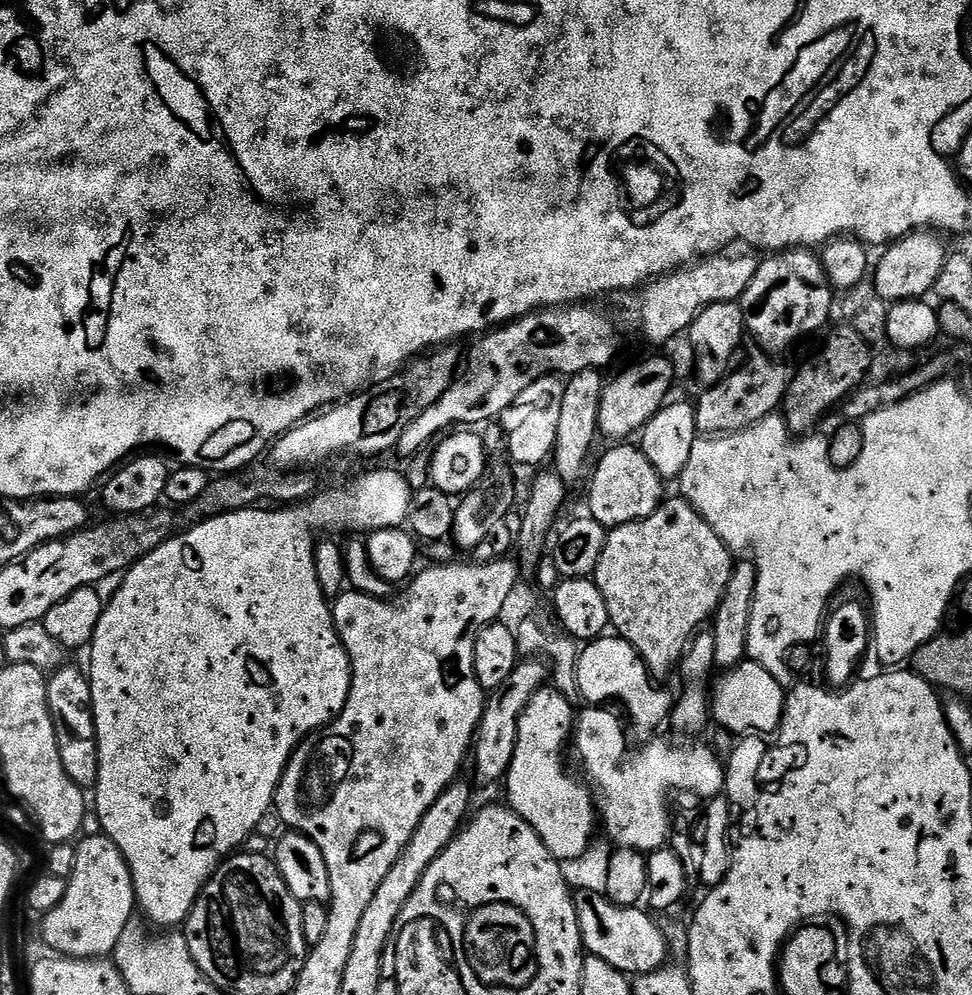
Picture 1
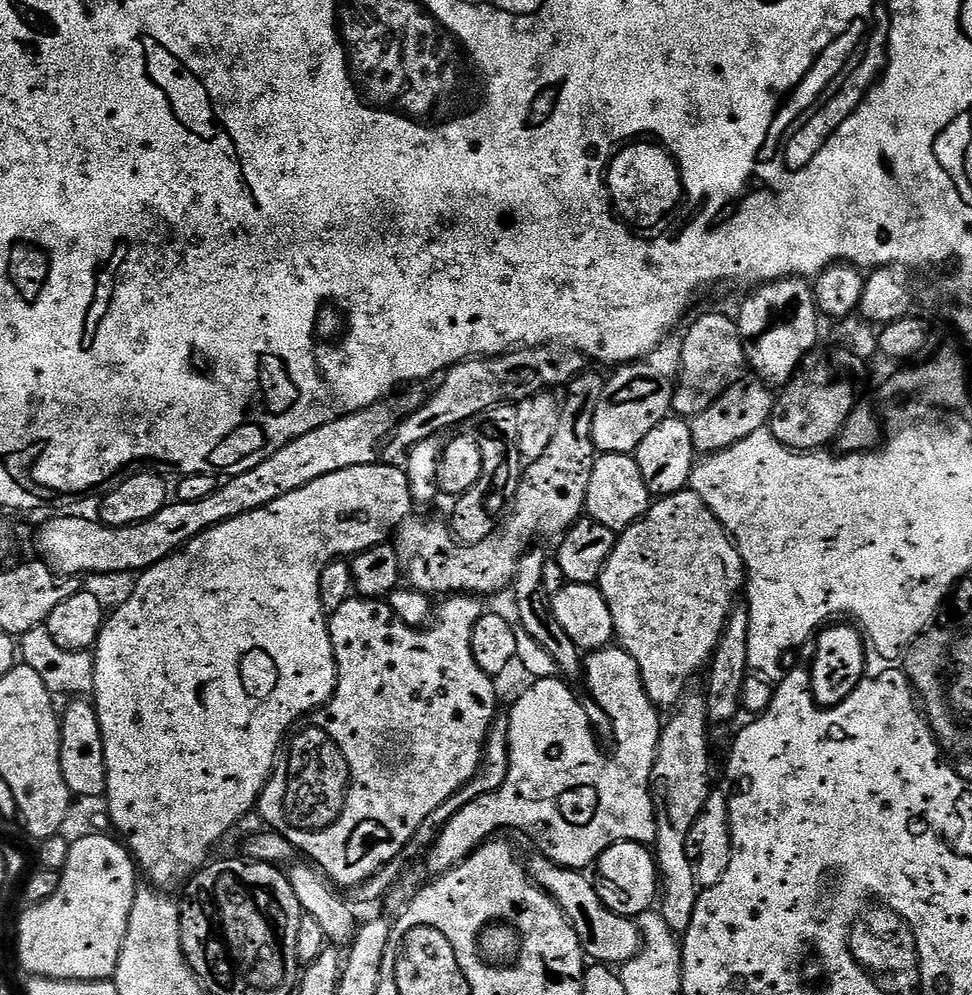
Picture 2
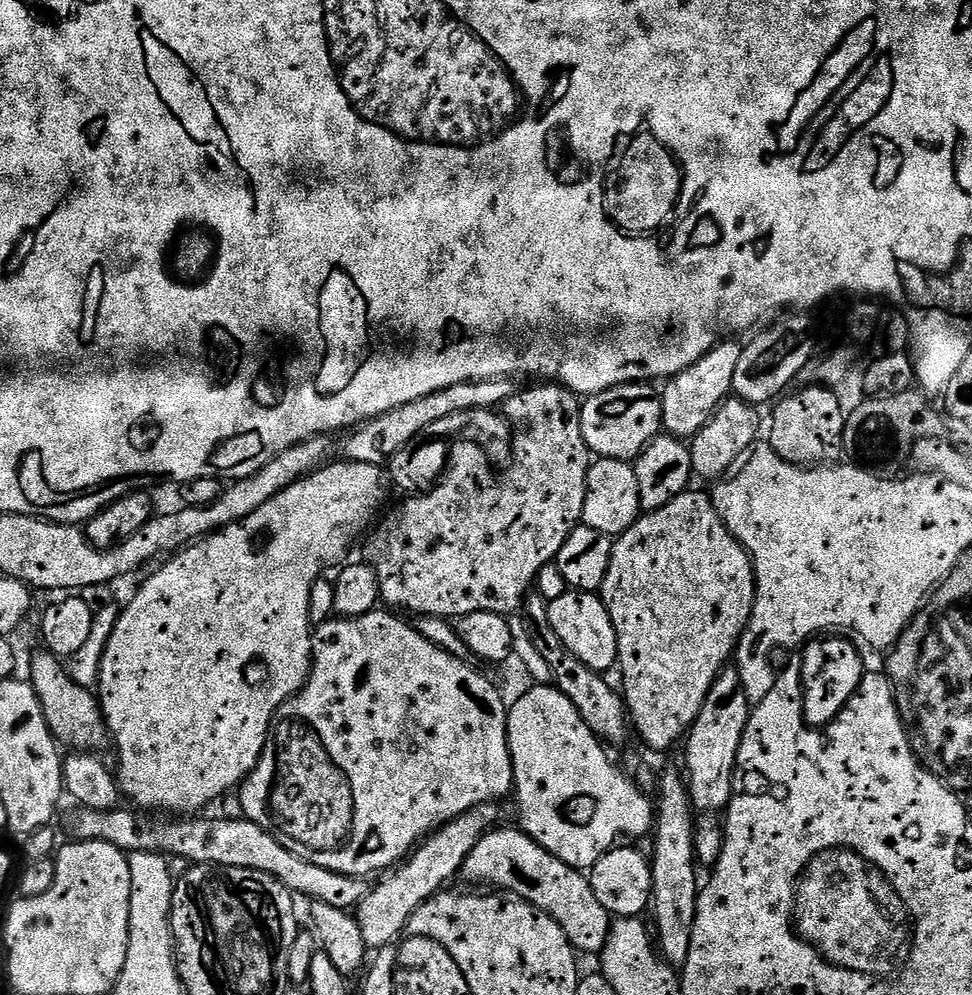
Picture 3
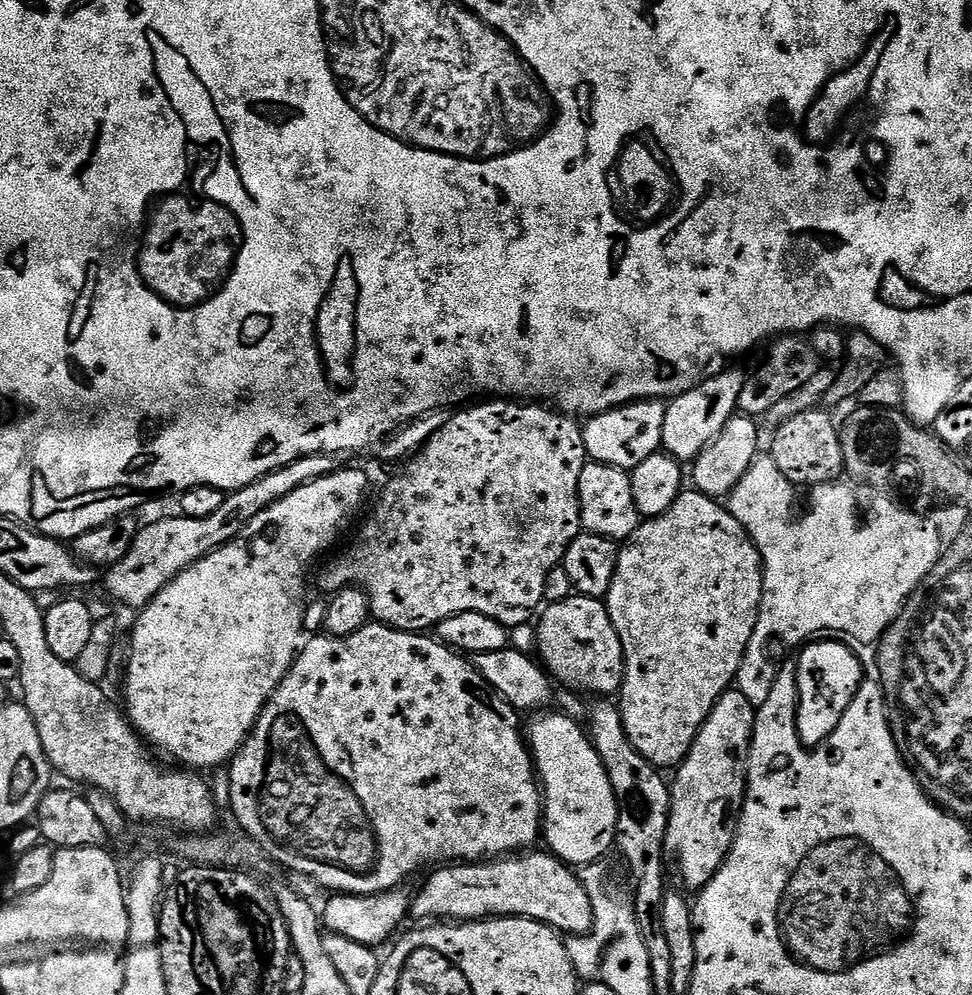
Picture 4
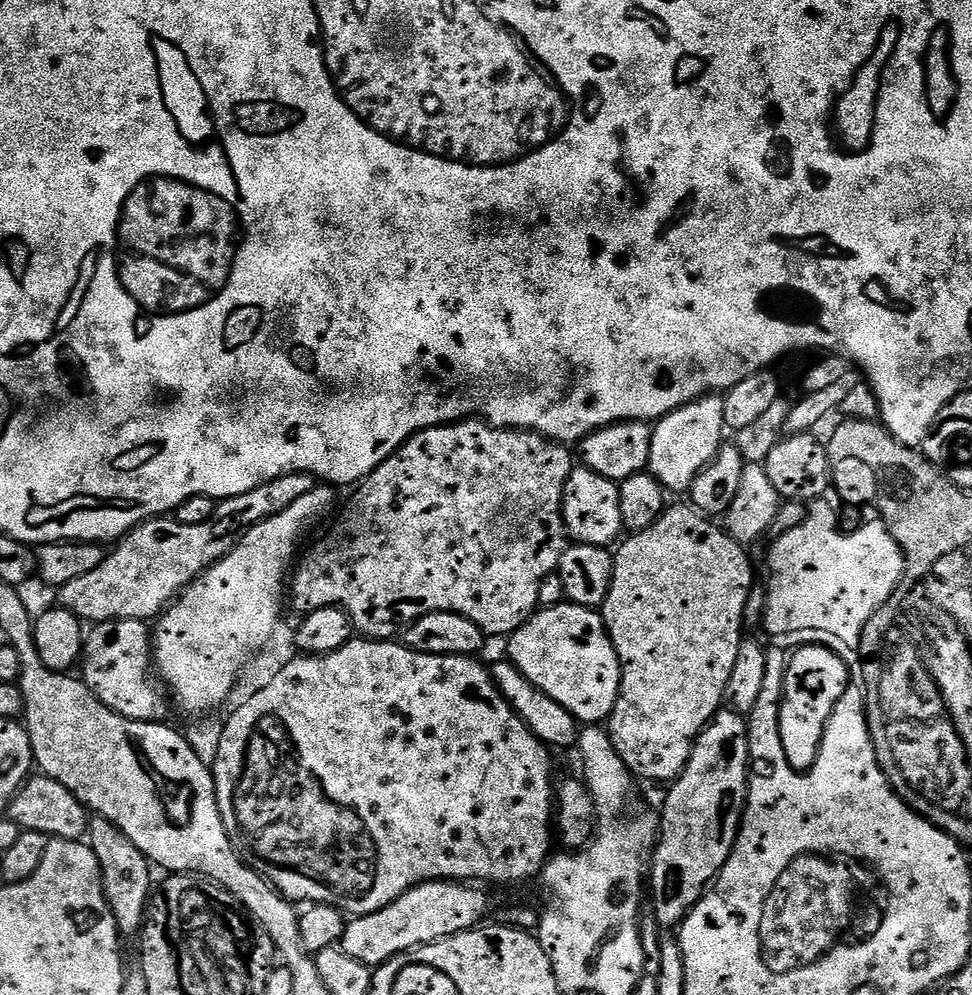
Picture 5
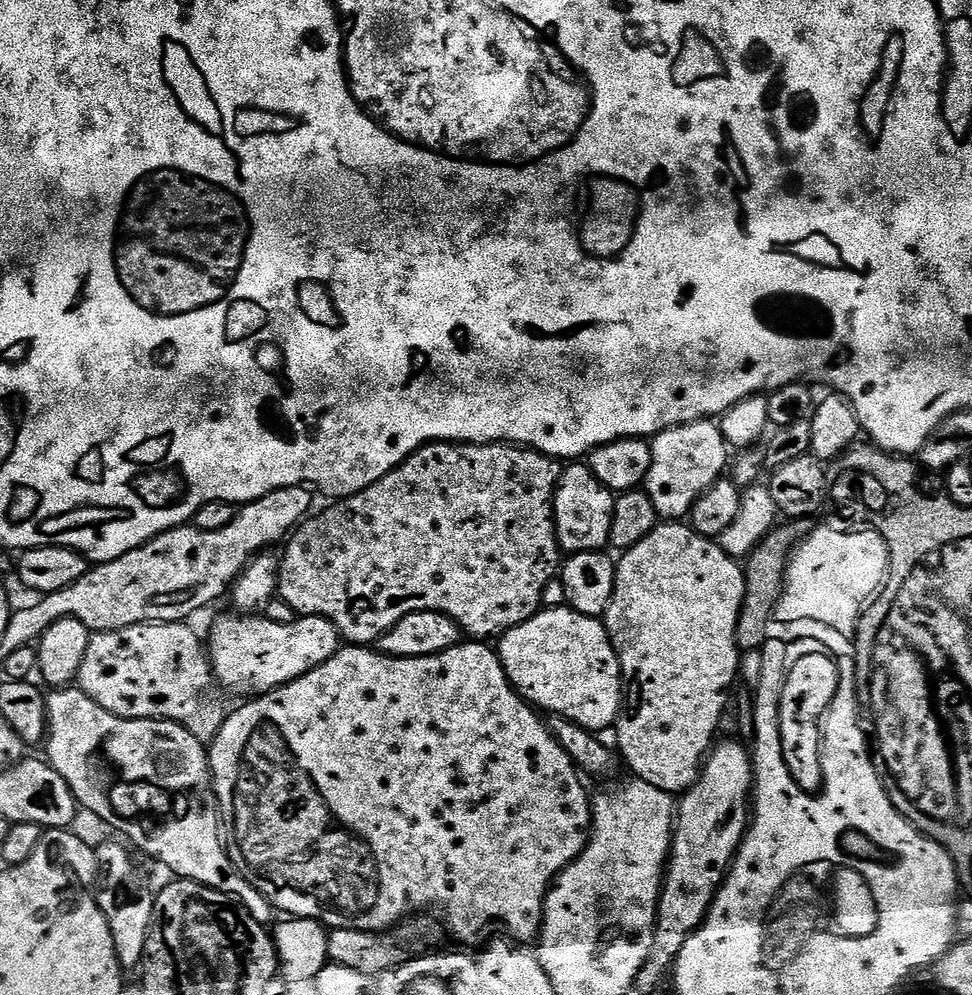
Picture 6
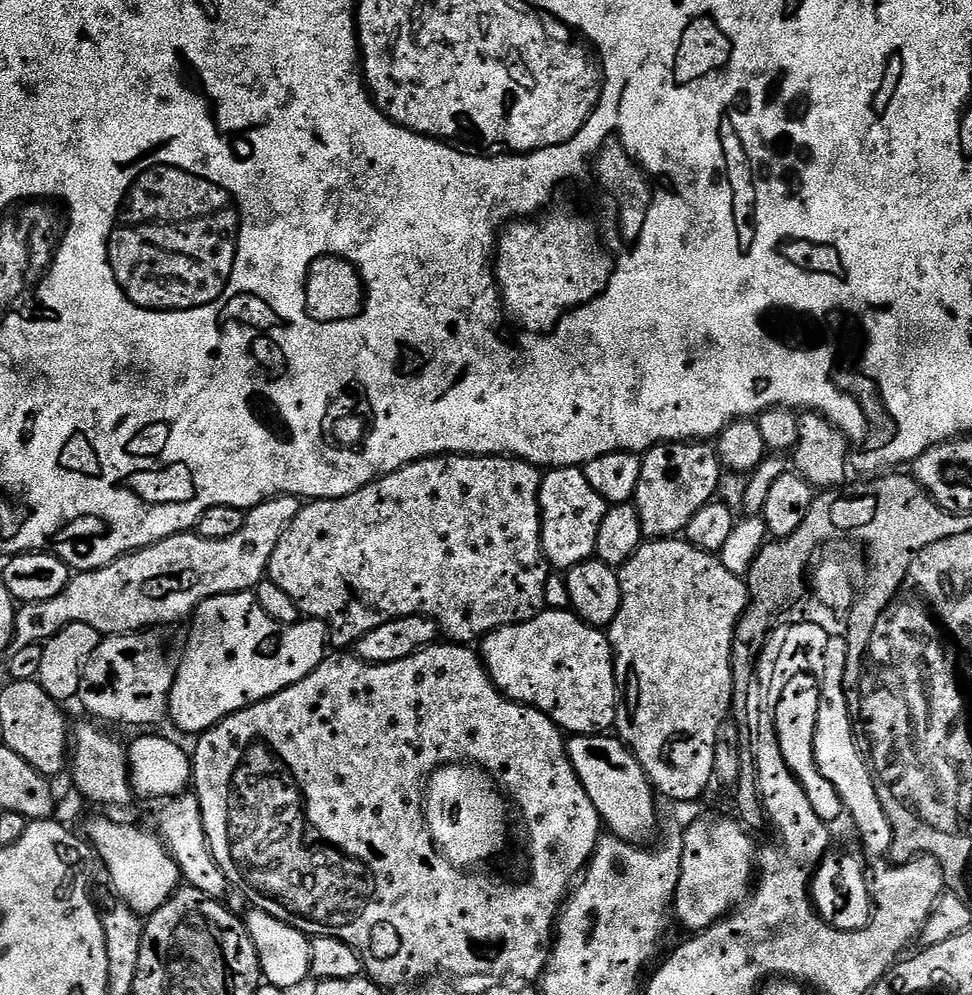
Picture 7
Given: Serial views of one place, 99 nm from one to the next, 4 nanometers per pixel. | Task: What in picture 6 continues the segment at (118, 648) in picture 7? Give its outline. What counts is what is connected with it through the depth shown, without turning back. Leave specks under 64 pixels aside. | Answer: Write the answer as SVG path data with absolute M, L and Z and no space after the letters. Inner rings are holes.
M185 621L93 633L76 682L92 701L116 717L174 721L205 746L211 745L224 725L225 708L208 700L208 690L214 686L211 661L201 636Z

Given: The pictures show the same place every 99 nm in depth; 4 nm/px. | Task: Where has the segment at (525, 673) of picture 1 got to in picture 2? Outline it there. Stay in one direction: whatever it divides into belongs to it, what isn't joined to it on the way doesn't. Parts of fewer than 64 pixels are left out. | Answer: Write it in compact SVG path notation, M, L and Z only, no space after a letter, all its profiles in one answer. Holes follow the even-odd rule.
M500 714L492 721L492 728L488 731L488 737L484 743L484 756L480 759L480 765L474 774L474 778L462 785L450 798L446 798L446 802L442 802L442 806L438 806L438 810L426 814L426 822L422 822L422 826L418 826L418 830L414 830L410 842L406 842L404 849L394 858L390 858L390 862L386 862L386 866L382 866L371 878L357 884L354 895L364 904L372 904L375 900L382 899L403 876L404 871L408 868L408 863L411 860L418 859L420 854L422 856L431 849L432 845L436 843L436 839L440 837L440 831L450 822L450 818L454 818L454 814L458 814L458 810L470 806L470 802L474 802L491 792L497 792L502 786L502 782L506 782L506 774L509 770L510 738L508 737L508 717Z

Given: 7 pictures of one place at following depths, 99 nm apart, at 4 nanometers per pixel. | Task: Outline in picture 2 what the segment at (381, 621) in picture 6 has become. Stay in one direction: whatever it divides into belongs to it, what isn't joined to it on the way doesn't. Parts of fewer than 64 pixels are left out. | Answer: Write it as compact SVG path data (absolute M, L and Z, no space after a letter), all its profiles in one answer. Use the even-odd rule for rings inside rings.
M581 374L572 381L568 397L560 405L560 425L546 452L523 469L510 515L492 536L480 544L465 546L454 538L447 523L423 520L413 515L394 536L394 547L400 559L401 573L413 589L429 598L447 598L453 594L475 594L489 598L495 592L511 589L518 562L543 536L556 536L568 531L585 511L586 490L597 458L592 437L594 410L600 397L601 377Z

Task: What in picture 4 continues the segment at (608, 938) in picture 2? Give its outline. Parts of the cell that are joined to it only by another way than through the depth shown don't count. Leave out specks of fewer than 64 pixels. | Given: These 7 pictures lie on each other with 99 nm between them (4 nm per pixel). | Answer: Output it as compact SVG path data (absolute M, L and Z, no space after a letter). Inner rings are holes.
M528 850L523 854L509 854L499 858L488 858L483 862L452 862L447 866L440 866L435 869L436 873L429 878L424 884L424 889L420 892L420 897L413 899L410 904L410 912L414 917L417 916L417 921L420 922L463 922L465 920L487 920L494 916L521 916L522 918L530 918L536 920L540 924L546 924L550 928L555 928L557 933L565 934L569 937L582 936L585 932L592 930L592 907L590 906L590 900L584 890L584 884L581 883L577 873L573 871L569 865L564 861L556 859L555 856L549 854L547 851L541 850Z

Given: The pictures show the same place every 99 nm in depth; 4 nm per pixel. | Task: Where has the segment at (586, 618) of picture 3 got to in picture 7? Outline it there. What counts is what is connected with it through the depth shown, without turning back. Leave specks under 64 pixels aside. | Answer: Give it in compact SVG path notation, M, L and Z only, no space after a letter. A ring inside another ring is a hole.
M571 610L540 612L533 620L511 624L483 637L482 659L488 677L509 700L538 709L568 734L604 734L616 723L616 666L612 644L601 629L581 620Z

